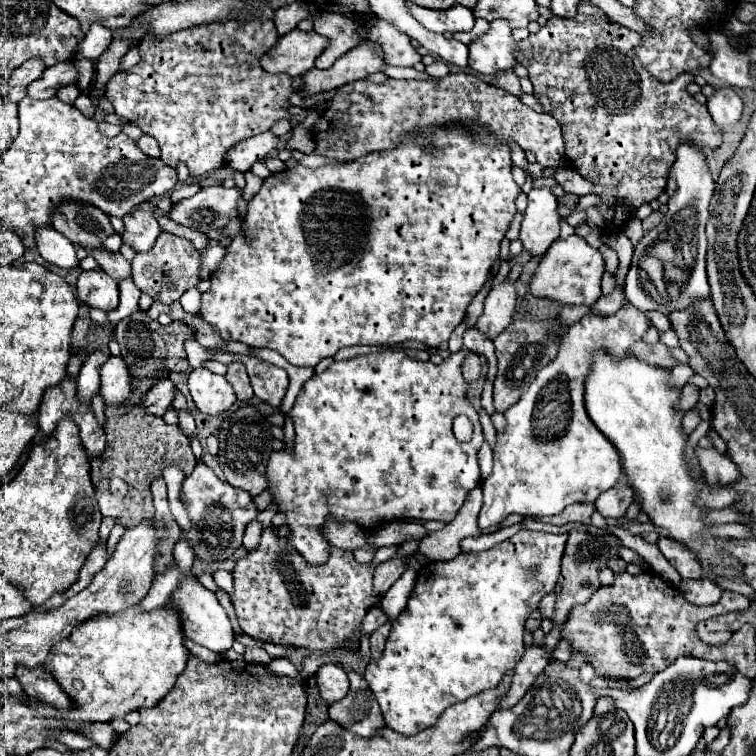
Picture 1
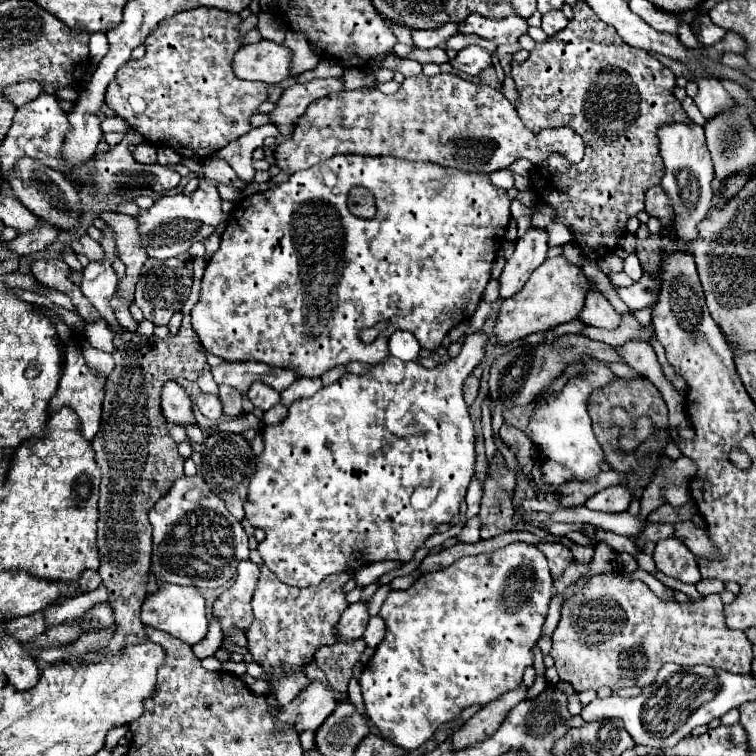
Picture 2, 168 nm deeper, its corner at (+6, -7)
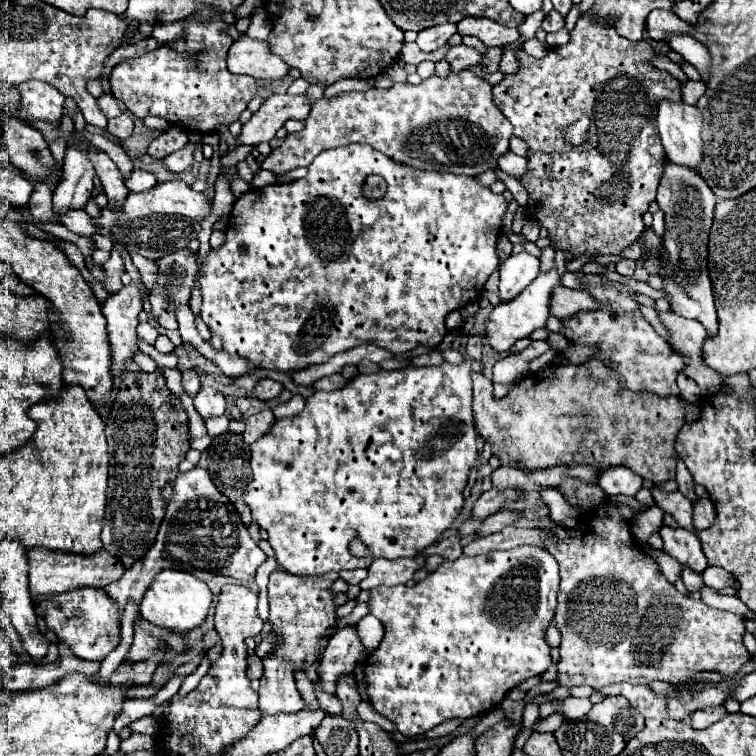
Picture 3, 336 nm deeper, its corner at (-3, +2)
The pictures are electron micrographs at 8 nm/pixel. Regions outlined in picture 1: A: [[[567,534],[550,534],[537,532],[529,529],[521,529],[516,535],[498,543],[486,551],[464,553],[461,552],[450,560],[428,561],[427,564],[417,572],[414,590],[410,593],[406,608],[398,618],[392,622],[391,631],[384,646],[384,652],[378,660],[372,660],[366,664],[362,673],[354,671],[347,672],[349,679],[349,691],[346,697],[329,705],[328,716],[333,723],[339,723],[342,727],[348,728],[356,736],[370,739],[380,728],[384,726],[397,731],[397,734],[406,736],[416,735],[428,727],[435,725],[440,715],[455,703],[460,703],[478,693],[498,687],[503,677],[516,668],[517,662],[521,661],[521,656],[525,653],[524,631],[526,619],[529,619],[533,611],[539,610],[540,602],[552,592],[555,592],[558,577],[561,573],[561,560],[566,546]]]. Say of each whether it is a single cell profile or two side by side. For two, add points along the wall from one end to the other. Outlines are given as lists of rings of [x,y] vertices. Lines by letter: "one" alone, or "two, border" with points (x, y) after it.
A: two, border (362, 673), (367, 686), (377, 701), (385, 725)

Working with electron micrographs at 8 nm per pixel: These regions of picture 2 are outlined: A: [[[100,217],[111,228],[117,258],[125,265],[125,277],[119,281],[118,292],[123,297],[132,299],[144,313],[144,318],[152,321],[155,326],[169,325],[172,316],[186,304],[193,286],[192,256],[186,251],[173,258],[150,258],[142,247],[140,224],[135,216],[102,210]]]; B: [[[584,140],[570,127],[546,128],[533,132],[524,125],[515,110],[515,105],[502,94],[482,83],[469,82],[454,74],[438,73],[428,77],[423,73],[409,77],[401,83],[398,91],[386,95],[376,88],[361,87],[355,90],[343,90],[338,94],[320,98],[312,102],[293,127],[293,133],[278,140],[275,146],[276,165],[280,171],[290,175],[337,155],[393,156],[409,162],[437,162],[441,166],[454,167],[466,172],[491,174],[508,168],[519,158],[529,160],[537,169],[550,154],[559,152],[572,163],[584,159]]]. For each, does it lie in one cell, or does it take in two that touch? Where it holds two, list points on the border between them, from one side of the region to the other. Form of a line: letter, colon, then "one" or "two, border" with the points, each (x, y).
A: two, border (148, 256), (140, 268), (132, 299)
B: one

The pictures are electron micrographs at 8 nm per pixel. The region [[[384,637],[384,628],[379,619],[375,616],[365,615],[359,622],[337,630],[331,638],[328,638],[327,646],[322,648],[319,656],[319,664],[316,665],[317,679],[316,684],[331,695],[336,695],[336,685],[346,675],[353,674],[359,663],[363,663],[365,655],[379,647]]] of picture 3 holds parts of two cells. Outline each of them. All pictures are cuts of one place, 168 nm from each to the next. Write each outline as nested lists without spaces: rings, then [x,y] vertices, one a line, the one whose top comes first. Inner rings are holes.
[[[365,615],[359,622],[355,623],[355,629],[361,644],[363,644],[365,655],[379,647],[384,637],[384,628],[375,616]]]
[[[355,625],[347,626],[337,630],[331,638],[328,638],[327,646],[322,648],[321,656],[319,656],[319,664],[316,665],[317,679],[316,684],[320,688],[331,695],[336,695],[336,685],[346,675],[353,674],[359,663],[363,663],[365,658],[365,650],[361,640],[357,635]]]

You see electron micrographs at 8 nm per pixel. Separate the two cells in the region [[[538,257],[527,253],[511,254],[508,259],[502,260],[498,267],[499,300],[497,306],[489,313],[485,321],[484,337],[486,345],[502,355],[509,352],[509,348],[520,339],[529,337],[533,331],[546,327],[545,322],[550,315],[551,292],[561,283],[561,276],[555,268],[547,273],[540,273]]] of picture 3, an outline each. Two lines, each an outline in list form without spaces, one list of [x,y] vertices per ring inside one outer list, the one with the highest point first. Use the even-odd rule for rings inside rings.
[[[525,250],[520,253],[511,254],[508,259],[502,260],[498,267],[499,300],[500,302],[512,301],[525,290],[534,279],[541,274],[538,257],[527,253]]]
[[[551,268],[549,272],[539,274],[515,299],[499,302],[495,306],[485,321],[486,345],[493,348],[495,352],[505,355],[514,343],[529,337],[536,329],[546,327],[545,322],[550,315],[551,292],[561,283],[561,276],[557,273],[555,268]]]

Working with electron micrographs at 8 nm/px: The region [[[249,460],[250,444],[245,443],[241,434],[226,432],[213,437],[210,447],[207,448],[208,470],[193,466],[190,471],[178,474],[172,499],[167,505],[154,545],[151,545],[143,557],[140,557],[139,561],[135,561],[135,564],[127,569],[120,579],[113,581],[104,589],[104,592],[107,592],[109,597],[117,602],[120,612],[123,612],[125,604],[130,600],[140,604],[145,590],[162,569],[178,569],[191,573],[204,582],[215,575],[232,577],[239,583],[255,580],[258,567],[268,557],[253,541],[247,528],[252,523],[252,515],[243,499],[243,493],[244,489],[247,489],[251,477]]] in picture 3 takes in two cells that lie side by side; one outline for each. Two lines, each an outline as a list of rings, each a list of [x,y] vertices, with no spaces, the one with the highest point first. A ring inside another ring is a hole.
[[[226,432],[223,435],[215,436],[212,438],[210,447],[207,448],[208,472],[213,484],[235,506],[245,528],[252,523],[251,511],[243,499],[244,489],[247,489],[251,477],[249,460],[250,444],[245,443],[241,434]]]
[[[193,466],[190,471],[178,474],[154,545],[120,579],[107,585],[104,592],[117,602],[120,612],[123,612],[130,600],[140,604],[145,590],[162,569],[191,573],[204,582],[215,575],[224,575],[244,583],[255,580],[258,567],[267,558],[243,525],[235,506],[215,487],[208,470]]]

